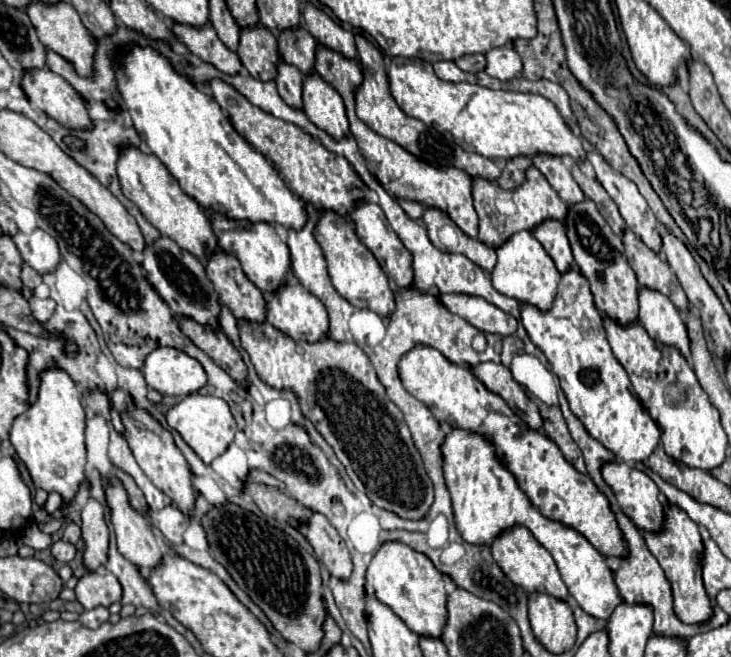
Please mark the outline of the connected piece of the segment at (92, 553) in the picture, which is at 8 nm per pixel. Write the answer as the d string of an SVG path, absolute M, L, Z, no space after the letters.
M88 498L86 506L82 508L82 540L84 540L84 556L82 564L86 574L96 572L100 566L106 564L108 558L108 526L104 520L104 508Z

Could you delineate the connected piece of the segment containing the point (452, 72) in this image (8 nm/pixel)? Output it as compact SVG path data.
M436 62L434 64L434 72L438 78L446 80L446 82L480 82L478 74L470 74L460 70L454 62Z

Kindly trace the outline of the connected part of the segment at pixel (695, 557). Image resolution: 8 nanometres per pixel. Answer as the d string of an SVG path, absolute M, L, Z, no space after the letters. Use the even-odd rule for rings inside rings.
M668 504L664 508L664 524L656 532L642 532L644 542L648 550L654 554L658 564L662 566L670 586L672 586L672 598L674 598L674 612L684 624L700 624L710 618L712 606L710 598L704 590L702 576L700 576L700 558L702 558L702 538L698 532L698 526L690 520L690 516L680 510L674 504Z

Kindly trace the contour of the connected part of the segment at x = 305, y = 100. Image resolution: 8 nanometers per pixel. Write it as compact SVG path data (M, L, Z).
M310 72L302 84L302 108L306 116L334 138L348 134L346 108L340 94L318 72Z

